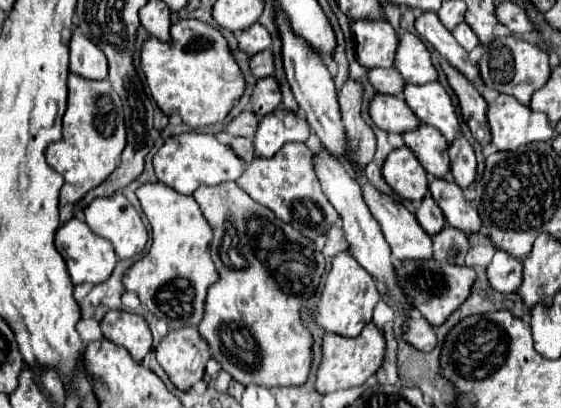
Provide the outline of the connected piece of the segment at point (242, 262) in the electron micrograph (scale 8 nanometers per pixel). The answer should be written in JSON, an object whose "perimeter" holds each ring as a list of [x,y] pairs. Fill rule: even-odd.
{"perimeter":[[[227,181],[215,187],[201,187],[197,193],[193,193],[193,197],[213,229],[211,257],[219,273],[219,281],[209,287],[205,299],[205,315],[199,323],[199,333],[201,337],[205,335],[213,359],[217,359],[223,369],[243,385],[303,385],[311,369],[313,337],[301,323],[301,309],[315,295],[321,273],[325,269],[323,255],[297,229],[277,219],[275,213],[265,205],[253,201],[243,189],[239,189],[235,181]]]}

